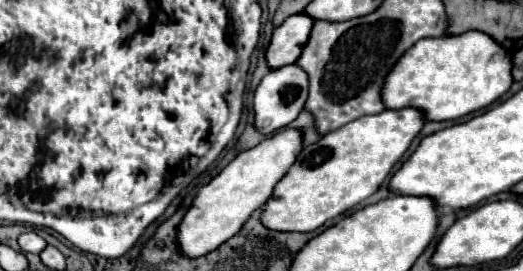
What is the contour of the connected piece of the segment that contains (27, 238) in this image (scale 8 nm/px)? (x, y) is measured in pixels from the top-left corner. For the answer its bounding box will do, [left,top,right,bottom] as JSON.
[17,232,47,254]

